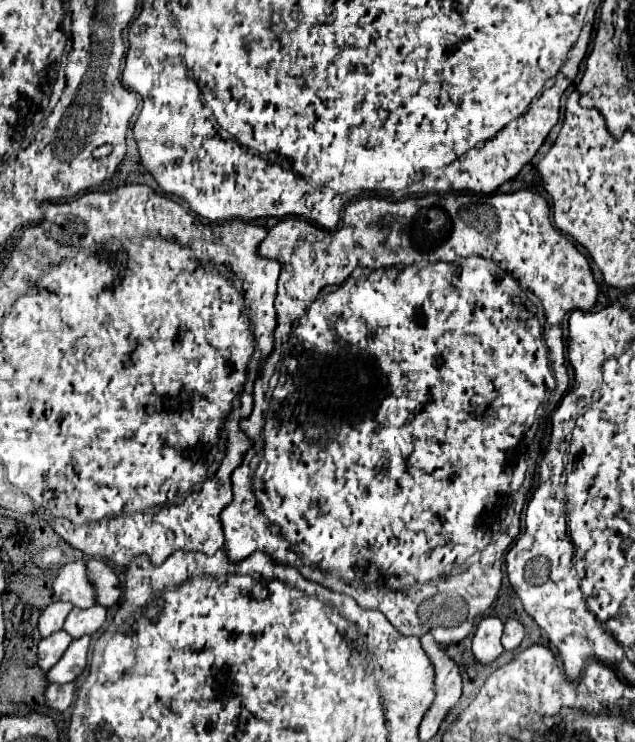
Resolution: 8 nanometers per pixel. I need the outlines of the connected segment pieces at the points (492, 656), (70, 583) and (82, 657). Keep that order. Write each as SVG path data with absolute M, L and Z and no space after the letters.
M496 616L482 618L472 638L472 652L480 664L492 664L504 652L500 638L502 638L500 618Z
M76 560L60 568L54 582L54 594L78 608L90 608L96 604L96 586L88 582L88 568L84 560Z
M88 634L84 638L74 640L68 646L66 654L58 660L58 664L48 672L48 680L58 682L58 684L66 684L66 682L76 680L88 664L88 648L90 648L90 636Z

